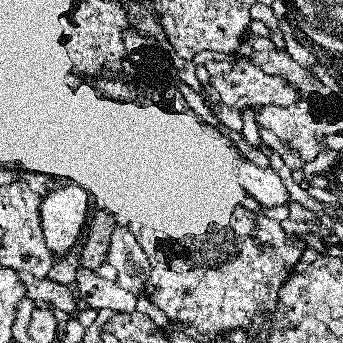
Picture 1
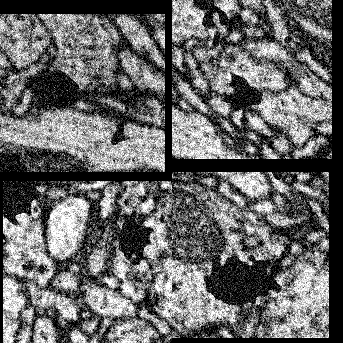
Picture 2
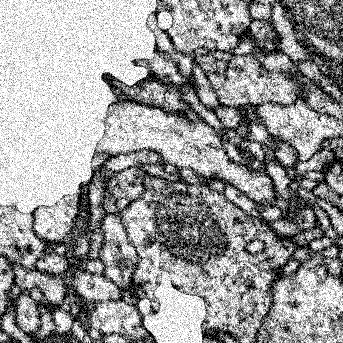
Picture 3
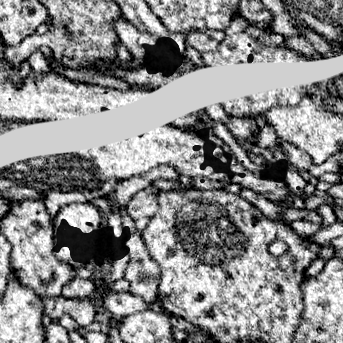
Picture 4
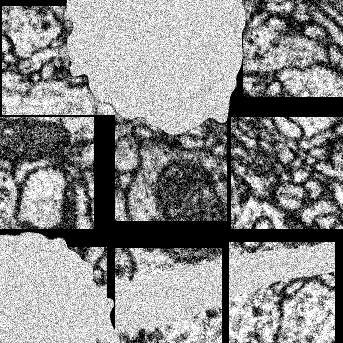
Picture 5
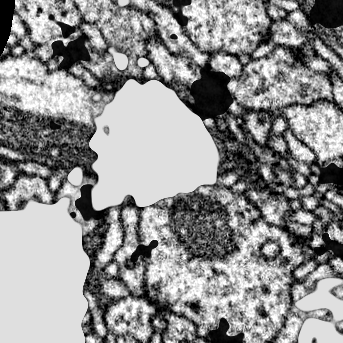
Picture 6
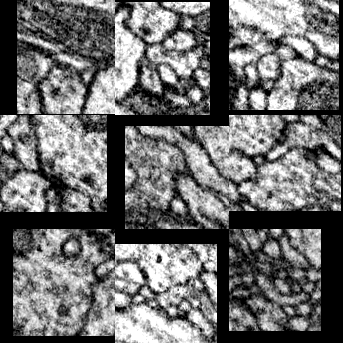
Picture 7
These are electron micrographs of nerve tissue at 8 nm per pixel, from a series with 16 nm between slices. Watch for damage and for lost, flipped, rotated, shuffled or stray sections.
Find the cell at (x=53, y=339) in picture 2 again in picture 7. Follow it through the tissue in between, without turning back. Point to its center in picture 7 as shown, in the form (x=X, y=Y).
(x=149, y=79)

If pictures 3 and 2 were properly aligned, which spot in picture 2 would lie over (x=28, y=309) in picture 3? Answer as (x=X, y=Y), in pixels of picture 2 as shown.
(x=44, y=328)

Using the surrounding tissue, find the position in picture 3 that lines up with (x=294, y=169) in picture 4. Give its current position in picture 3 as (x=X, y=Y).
(x=280, y=164)

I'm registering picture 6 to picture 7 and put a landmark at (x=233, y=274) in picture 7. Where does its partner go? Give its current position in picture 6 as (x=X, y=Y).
(x=238, y=166)

